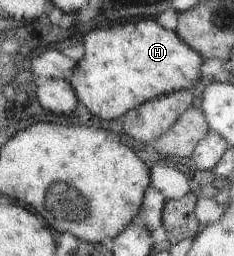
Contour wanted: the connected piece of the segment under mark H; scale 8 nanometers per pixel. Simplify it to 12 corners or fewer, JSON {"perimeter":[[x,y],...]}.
{"perimeter":[[155,19],[82,36],[67,81],[104,120],[193,87],[203,58]]}

